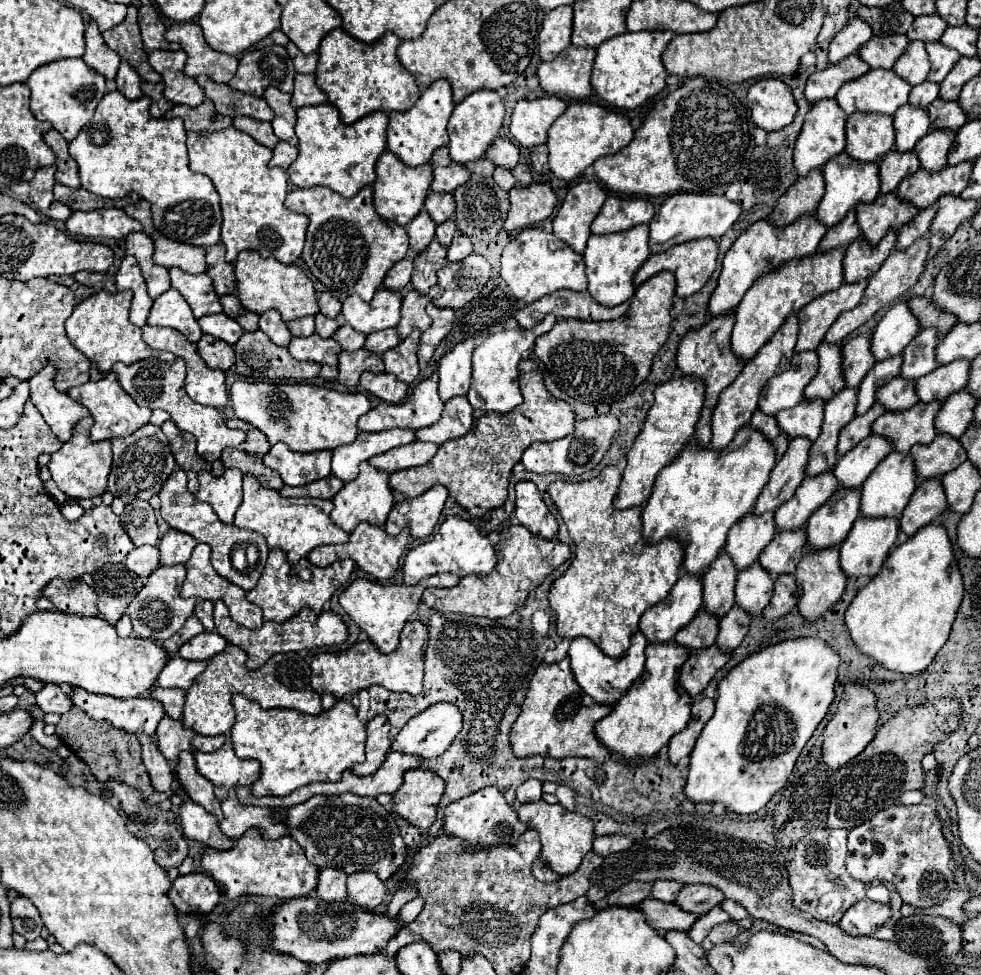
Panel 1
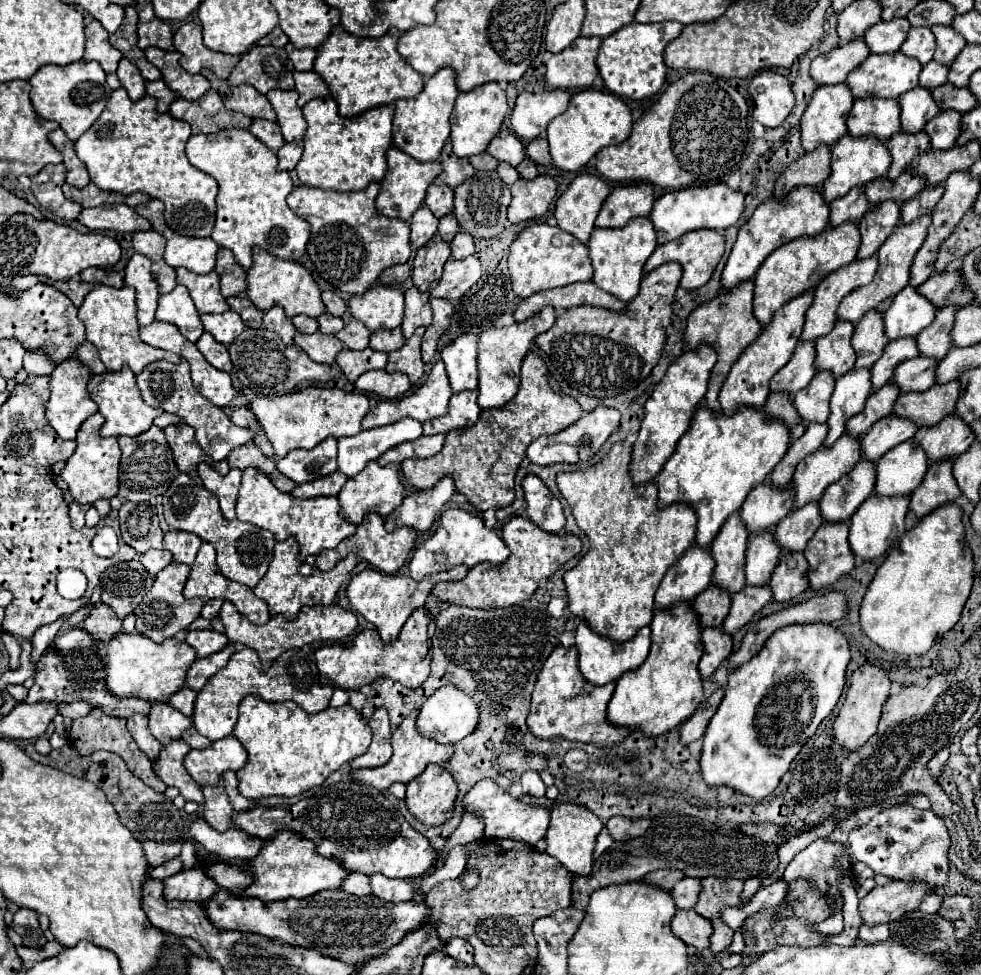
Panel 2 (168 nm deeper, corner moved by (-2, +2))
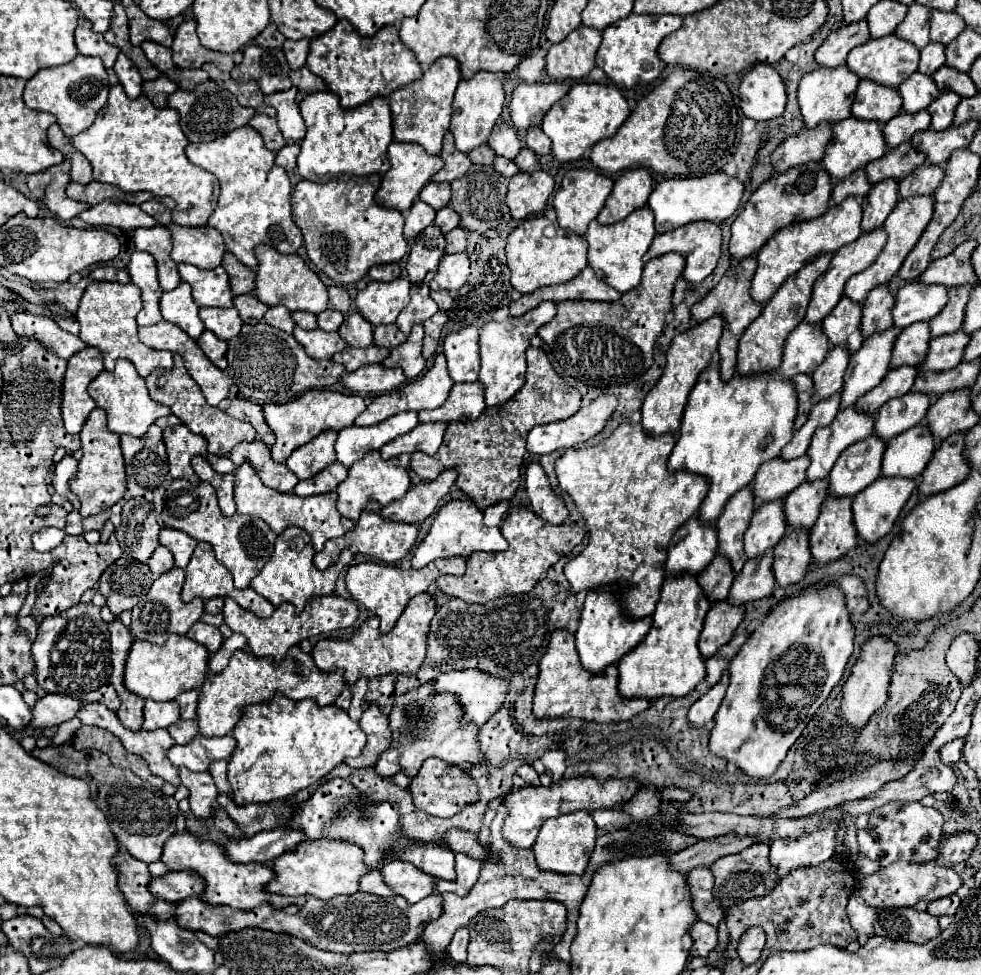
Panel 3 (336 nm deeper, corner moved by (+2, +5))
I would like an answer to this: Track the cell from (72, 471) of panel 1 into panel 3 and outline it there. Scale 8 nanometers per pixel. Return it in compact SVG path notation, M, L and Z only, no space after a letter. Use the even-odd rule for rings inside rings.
M96 407L82 431L80 431L80 441L82 441L82 459L78 461L78 473L70 479L70 489L74 495L80 499L80 515L88 517L98 513L102 507L112 507L118 503L126 491L126 471L124 471L124 459L122 459L122 449L120 449L120 437L106 427L106 411Z

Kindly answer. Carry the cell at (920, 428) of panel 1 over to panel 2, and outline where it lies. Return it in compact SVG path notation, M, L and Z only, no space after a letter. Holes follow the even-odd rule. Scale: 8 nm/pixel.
M946 382L924 392L902 392L896 400L894 414L914 420L918 426L934 426L952 414L960 396L960 382Z

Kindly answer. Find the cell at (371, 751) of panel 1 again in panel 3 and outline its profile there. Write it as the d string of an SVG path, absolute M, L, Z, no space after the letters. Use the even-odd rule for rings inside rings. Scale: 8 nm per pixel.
M372 703L364 711L364 715L362 715L362 719L358 723L360 723L362 731L366 733L368 743L366 743L366 747L362 749L362 753L356 759L346 759L346 763L352 765L352 767L372 767L376 763L378 755L382 751L386 751L390 747L390 743L392 743L390 729L388 729L388 717L384 717L380 713L378 705Z

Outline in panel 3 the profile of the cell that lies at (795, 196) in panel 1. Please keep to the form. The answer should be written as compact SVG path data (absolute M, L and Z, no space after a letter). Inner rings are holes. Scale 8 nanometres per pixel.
M820 123L820 127L814 127L812 131L802 129L800 135L786 139L772 153L774 175L782 175L792 167L806 165L810 161L822 161L830 137L832 137L832 127L828 123Z

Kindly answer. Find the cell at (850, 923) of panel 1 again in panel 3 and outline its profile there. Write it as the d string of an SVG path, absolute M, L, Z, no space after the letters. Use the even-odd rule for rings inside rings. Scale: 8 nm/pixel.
M896 861L888 867L882 867L880 871L868 875L862 879L860 895L866 901L866 905L874 909L898 909L898 907L914 907L918 901L934 901L948 897L956 893L956 889L962 885L960 877L954 869L942 867L938 863L908 863L908 861Z

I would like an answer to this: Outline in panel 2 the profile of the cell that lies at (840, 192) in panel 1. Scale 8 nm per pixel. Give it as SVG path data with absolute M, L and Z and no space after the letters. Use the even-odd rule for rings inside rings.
M846 134L832 146L832 172L828 180L824 182L824 198L826 202L832 202L844 194L850 192L854 186L864 186L870 180L886 176L890 166L890 154L884 142L872 142L872 138L852 138Z

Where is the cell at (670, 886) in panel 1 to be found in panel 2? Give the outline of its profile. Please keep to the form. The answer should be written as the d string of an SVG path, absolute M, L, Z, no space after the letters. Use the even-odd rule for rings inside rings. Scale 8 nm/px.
M684 878L674 886L672 896L680 910L692 910L696 906L696 896L700 894L700 882L702 882L700 878Z

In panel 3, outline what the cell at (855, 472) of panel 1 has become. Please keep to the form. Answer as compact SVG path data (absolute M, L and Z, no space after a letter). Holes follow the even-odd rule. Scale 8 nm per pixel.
M906 393L904 397L890 399L876 413L874 435L880 437L882 441L888 441L888 439L912 429L914 425L918 425L924 419L928 407L930 407L930 399L924 399L924 395Z

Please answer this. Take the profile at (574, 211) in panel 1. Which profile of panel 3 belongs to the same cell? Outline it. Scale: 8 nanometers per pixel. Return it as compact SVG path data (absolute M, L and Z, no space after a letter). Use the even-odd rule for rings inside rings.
M572 169L566 173L566 177L560 183L558 193L554 195L554 209L558 215L558 225L564 231L572 231L576 235L584 235L588 229L588 223L592 219L596 219L596 215L600 213L606 197L612 191L612 179L604 173L592 171L592 169Z

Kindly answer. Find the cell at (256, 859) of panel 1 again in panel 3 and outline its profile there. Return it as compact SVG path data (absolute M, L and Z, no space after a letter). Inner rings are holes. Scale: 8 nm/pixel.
M306 839L298 845L296 851L286 851L272 861L274 879L266 885L266 891L286 897L312 895L318 899L332 899L334 895L352 895L358 891L360 875L368 873L374 867L364 867L362 847L356 843L340 843L332 839Z

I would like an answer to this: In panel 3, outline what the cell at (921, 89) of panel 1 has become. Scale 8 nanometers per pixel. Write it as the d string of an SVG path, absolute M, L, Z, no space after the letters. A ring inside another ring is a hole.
M928 43L928 47L924 47L920 51L920 67L918 71L924 73L924 75L932 75L936 73L942 65L946 63L946 57L944 57L944 45L938 45L938 43Z

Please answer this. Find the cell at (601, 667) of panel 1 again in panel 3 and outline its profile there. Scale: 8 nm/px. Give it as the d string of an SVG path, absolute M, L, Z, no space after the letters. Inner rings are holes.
M608 587L588 593L580 615L580 625L576 631L576 649L580 655L582 667L588 669L590 673L602 673L610 665L618 663L628 651L638 647L640 641L650 631L650 627L652 627L652 617L636 619L636 621L626 619L618 603L618 597Z

